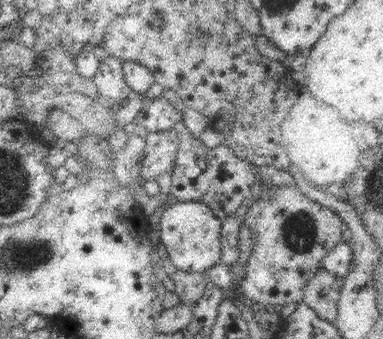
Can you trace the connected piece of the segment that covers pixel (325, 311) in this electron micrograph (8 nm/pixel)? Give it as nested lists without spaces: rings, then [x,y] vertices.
[[[320,268],[304,288],[302,301],[324,320],[335,322],[343,276]]]

